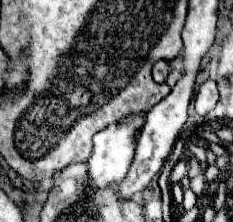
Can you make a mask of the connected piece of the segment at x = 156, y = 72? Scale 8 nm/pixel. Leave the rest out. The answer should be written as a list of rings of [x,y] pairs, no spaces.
[[[157,61],[153,65],[153,79],[157,83],[165,83],[167,81],[167,75],[169,75],[169,63],[167,61]]]

